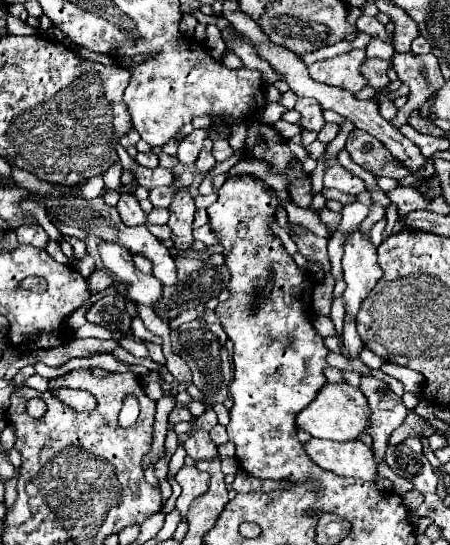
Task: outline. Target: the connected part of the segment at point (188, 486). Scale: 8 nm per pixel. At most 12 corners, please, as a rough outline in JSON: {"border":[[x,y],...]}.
{"border":[[183,466],[175,480],[183,490],[177,510],[185,516],[197,496],[205,494],[211,476]]}

